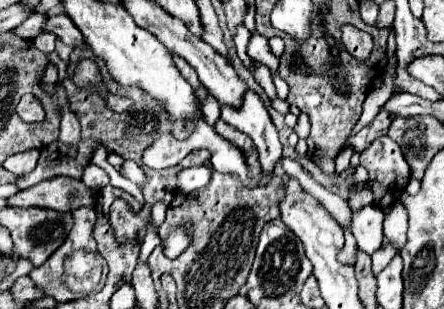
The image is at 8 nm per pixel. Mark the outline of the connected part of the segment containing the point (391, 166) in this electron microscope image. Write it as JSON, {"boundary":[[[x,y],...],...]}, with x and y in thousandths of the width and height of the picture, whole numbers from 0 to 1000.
{"boundary":[[[876,443],[845,450],[813,495],[813,540],[827,547],[831,579],[822,592],[791,599],[786,631],[809,612],[831,612],[840,625],[840,657],[858,676],[881,670],[908,631],[926,573],[926,547],[908,515],[903,476]]]}

